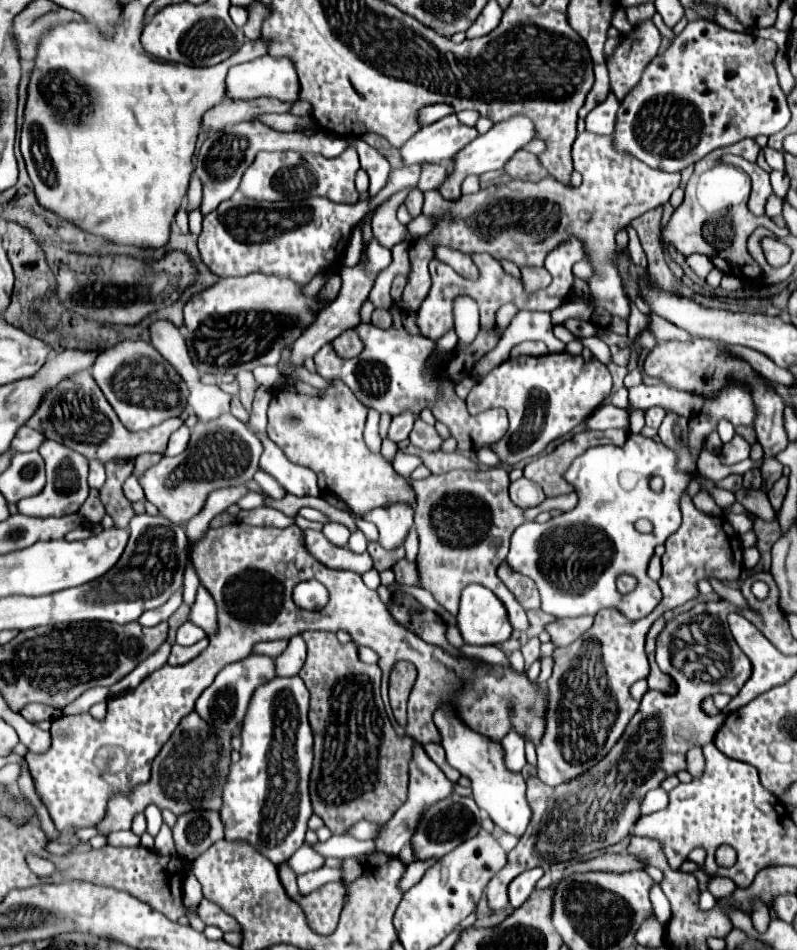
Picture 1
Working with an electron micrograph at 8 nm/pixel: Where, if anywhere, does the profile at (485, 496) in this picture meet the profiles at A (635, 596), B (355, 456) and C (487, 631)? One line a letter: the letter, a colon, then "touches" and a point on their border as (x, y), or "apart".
A: touches (510, 539)
B: touches (415, 493)
C: touches (493, 593)

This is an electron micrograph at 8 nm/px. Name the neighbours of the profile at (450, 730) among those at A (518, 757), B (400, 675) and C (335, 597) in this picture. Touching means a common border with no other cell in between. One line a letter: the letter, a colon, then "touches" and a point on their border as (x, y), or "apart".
A: touches (504, 761)
B: apart
C: touches (471, 729)

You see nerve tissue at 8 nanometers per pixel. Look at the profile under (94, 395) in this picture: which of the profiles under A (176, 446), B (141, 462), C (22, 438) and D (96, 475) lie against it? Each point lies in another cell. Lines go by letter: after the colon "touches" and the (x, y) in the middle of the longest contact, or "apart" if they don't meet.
A: touches (170, 437)
B: touches (149, 453)
C: touches (36, 430)
D: touches (97, 459)

